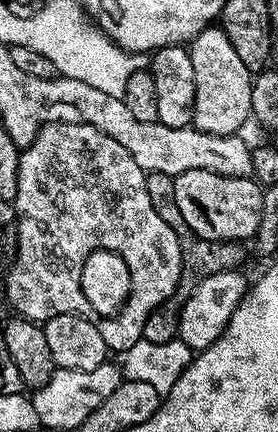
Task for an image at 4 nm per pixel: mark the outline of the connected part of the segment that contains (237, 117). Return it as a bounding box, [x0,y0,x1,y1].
[187,25,253,135]

